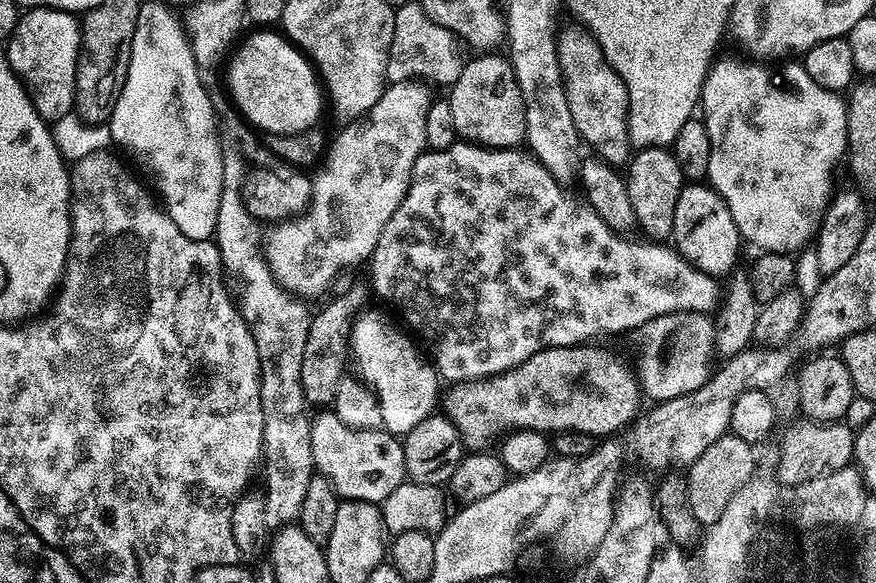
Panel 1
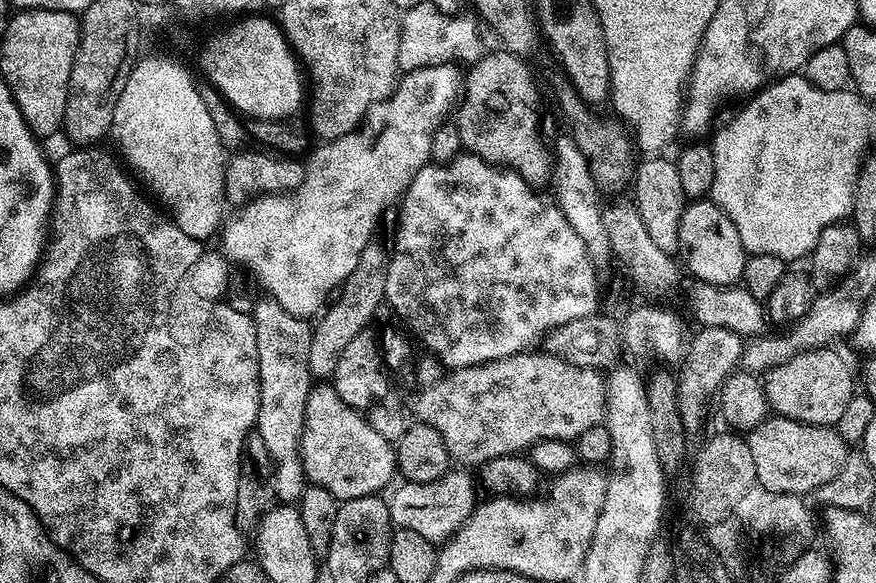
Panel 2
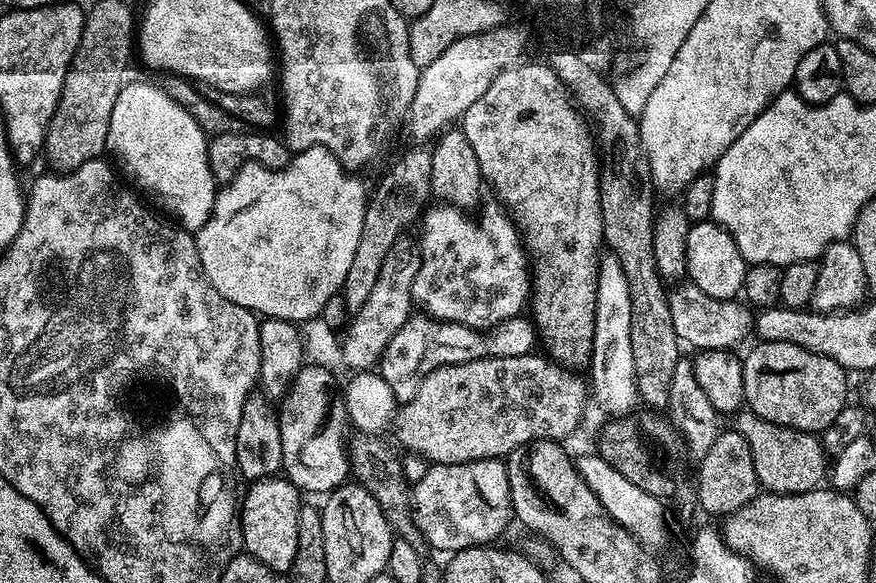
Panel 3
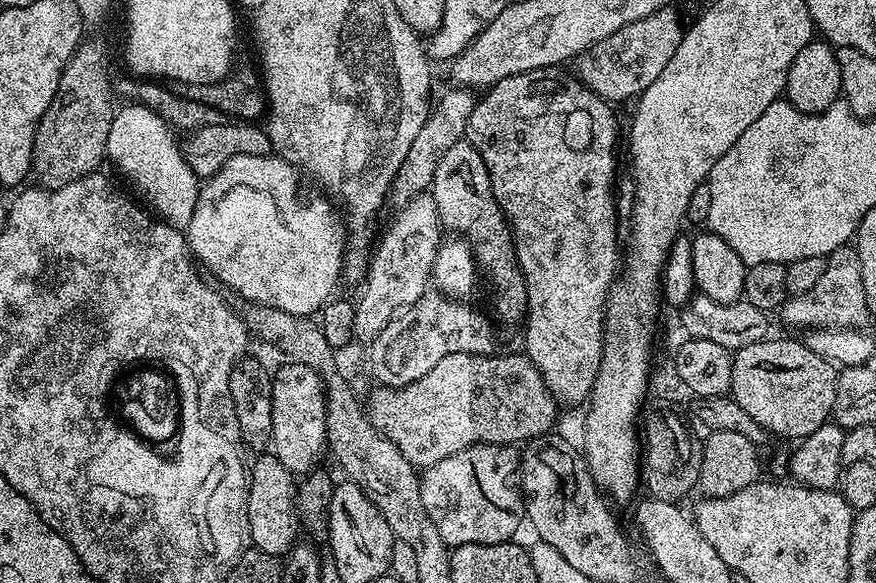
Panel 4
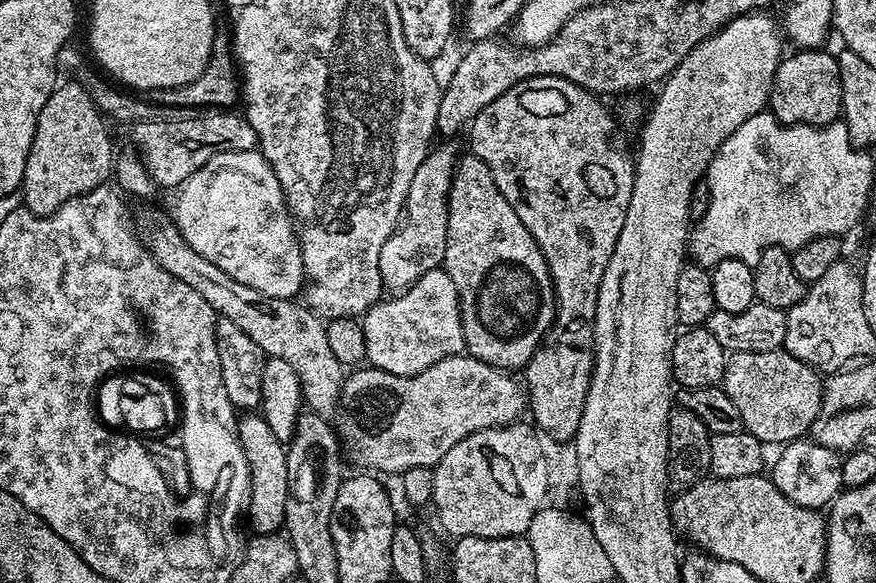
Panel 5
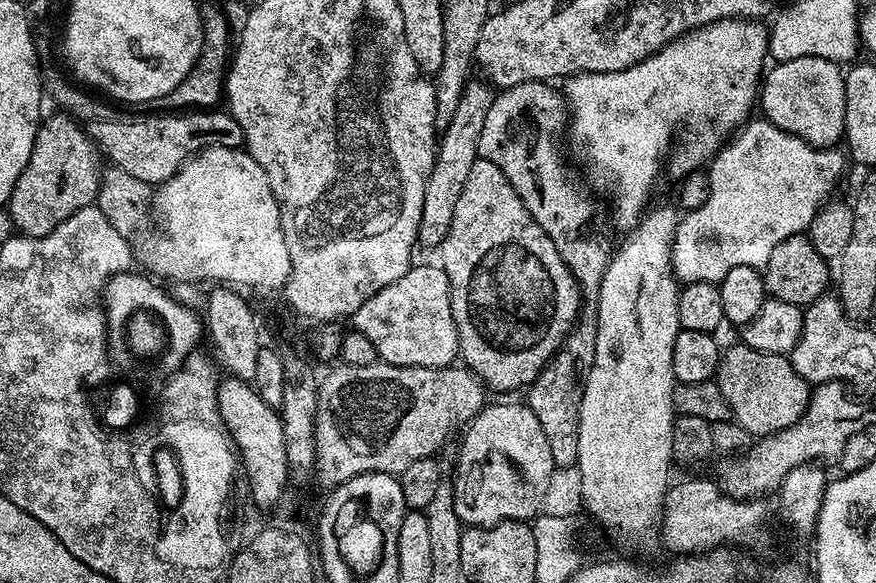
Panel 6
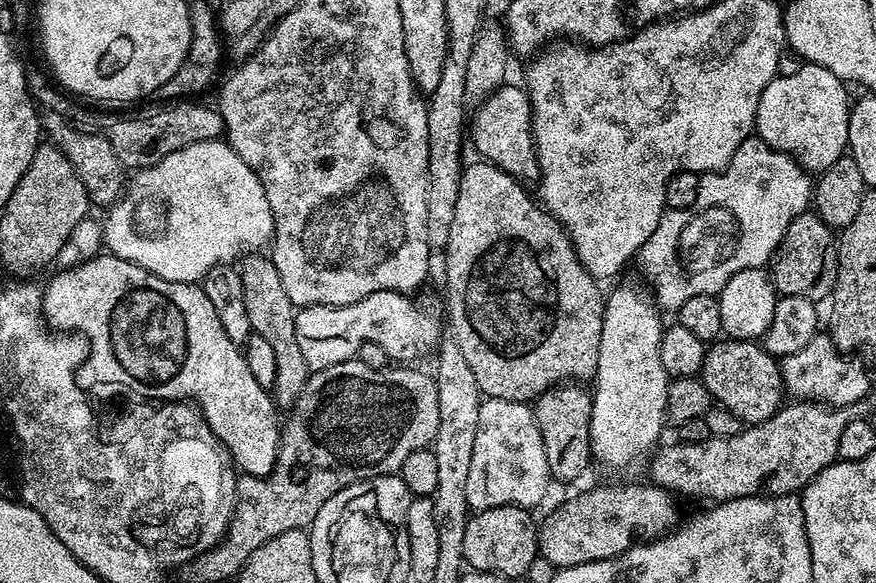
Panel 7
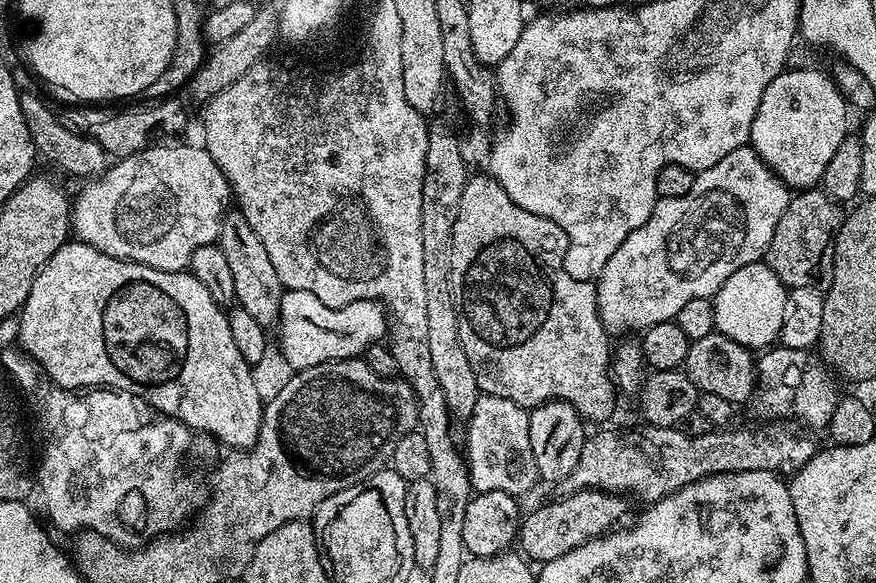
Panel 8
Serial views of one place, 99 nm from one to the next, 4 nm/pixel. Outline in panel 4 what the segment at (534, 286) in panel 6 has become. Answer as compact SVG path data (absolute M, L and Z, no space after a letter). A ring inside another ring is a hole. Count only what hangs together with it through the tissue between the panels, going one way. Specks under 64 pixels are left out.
M467 138L454 142L446 154L438 158L438 168L434 170L432 187L430 194L438 206L441 225L448 228L449 233L467 240L468 247L472 250L472 256L476 259L476 267L486 279L492 283L492 292L496 295L496 312L505 320L512 324L515 320L523 321L528 311L528 299L524 289L524 276L520 273L520 265L516 262L516 246L512 239L512 230L508 223L508 218L504 211L498 206L498 202L492 196L490 186L490 174L474 146Z

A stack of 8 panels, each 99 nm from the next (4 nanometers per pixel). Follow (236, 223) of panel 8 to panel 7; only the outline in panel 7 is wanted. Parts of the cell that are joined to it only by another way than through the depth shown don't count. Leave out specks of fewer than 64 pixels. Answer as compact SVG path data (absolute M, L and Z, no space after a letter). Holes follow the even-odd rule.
M264 254L245 255L244 265L239 265L242 294L246 298L246 314L252 323L253 333L266 338L266 342L270 342L274 350L274 362L276 363L274 399L281 409L288 410L302 394L310 375L310 369L306 366L306 358L302 358L302 348L298 346L296 312L286 294L286 286L282 286L282 278L278 278L278 270L272 264L271 259L267 255L260 255Z

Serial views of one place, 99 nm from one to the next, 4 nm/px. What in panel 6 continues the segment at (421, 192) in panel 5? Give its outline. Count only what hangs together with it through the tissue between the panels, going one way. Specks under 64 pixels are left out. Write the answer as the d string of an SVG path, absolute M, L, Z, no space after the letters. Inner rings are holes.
M473 79L464 89L454 118L442 130L438 140L436 161L432 166L432 172L428 175L422 198L422 222L418 237L421 245L425 244L432 250L439 249L446 238L450 222L454 218L454 206L458 206L458 194L462 194L462 186L466 182L466 174L470 174L470 166L474 166L474 162L478 159L478 138L482 134L482 122L486 122L486 110L490 110L494 99L493 89L483 79L481 80Z

